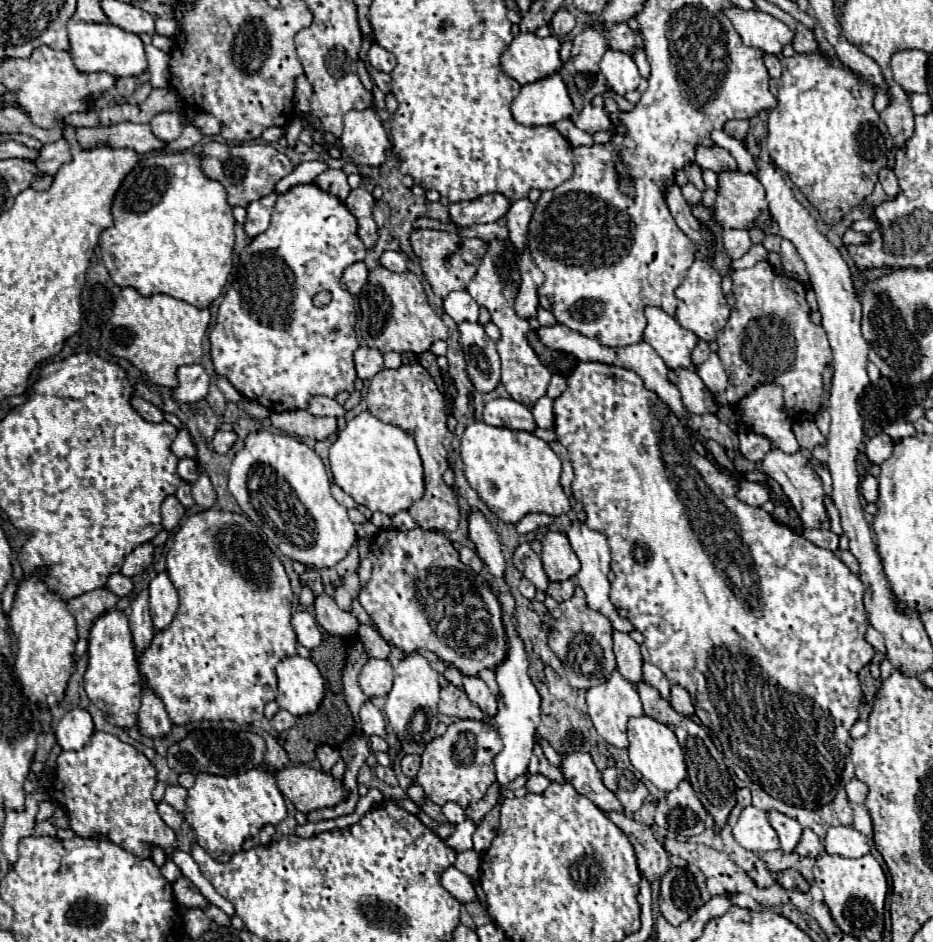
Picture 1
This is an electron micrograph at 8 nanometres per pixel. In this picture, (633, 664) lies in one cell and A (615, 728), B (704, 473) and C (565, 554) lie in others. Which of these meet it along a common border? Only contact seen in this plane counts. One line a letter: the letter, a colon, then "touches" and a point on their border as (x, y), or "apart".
A: touches (624, 678)
B: touches (641, 653)
C: apart

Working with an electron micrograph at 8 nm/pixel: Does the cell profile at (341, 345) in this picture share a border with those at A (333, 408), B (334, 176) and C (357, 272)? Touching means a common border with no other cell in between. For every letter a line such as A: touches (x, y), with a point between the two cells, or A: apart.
A: touches (319, 395)
B: touches (328, 192)
C: touches (341, 277)

